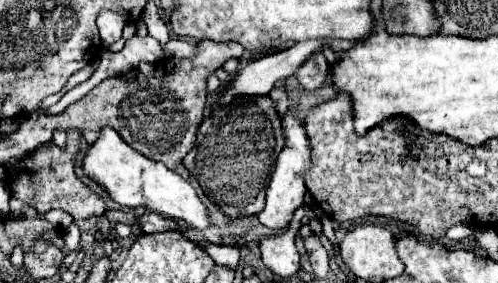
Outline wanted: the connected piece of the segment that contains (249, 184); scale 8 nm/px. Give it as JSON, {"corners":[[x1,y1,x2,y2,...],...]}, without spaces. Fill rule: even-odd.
{"corners":[[256,96,236,100,226,108,214,104,212,118,202,122,196,144,182,164,226,216,248,218,264,208,272,166,282,148,284,132,274,102,268,96]]}

